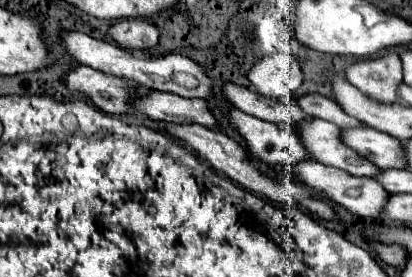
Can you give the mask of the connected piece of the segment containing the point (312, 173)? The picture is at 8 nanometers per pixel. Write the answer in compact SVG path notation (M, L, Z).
M303 161L297 165L297 179L301 183L305 183L309 189L321 191L325 193L325 197L337 205L343 205L347 211L351 211L357 217L371 217L371 219L379 219L385 205L387 205L387 197L391 197L389 191L385 191L385 187L375 181L375 179L363 179L363 177L355 177L347 171L335 169L335 167L327 167L321 165L317 161Z

